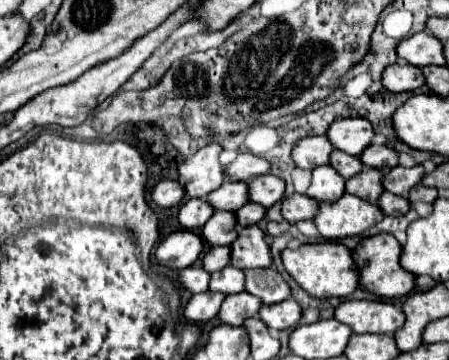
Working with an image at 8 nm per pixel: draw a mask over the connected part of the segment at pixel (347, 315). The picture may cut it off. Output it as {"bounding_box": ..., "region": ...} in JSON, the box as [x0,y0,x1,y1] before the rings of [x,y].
{"bounding_box":[335,300,403,334],"region":[[[347,300],[335,308],[335,320],[347,324],[355,334],[393,334],[403,326],[403,314],[395,304],[373,300]]]}

